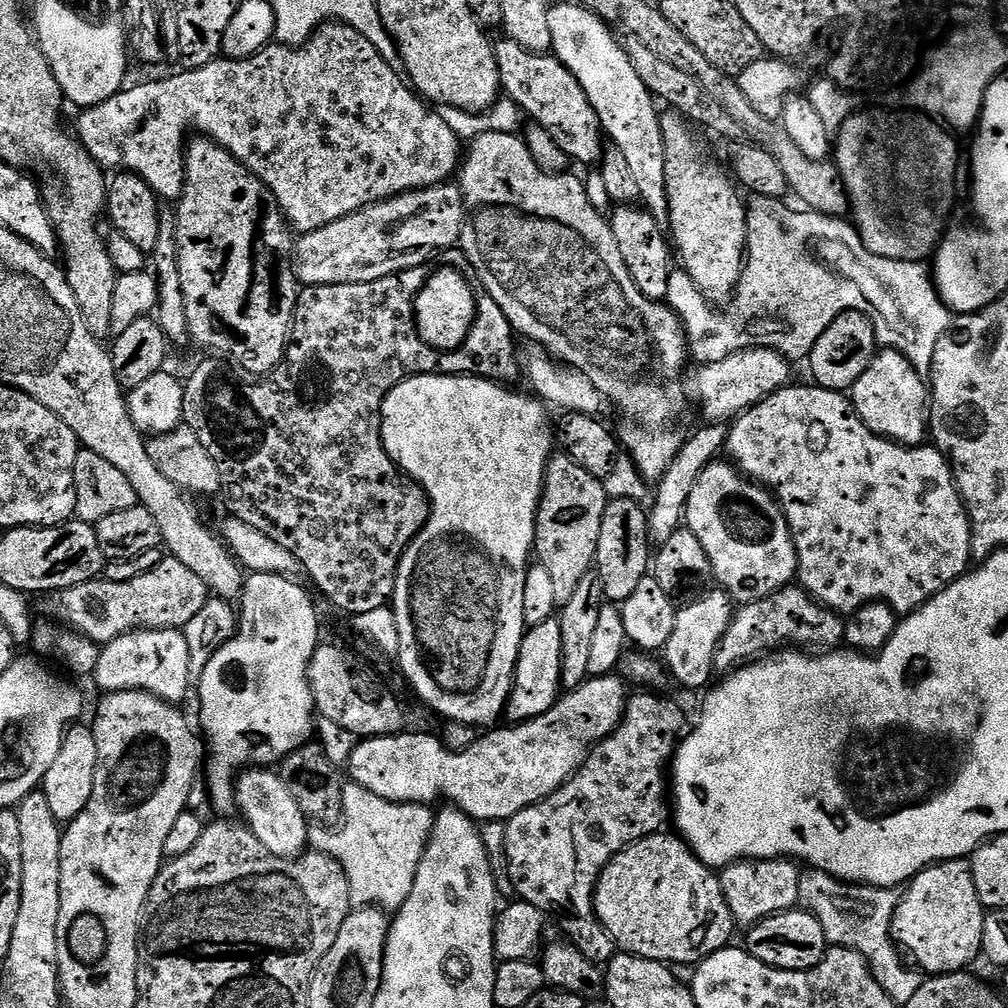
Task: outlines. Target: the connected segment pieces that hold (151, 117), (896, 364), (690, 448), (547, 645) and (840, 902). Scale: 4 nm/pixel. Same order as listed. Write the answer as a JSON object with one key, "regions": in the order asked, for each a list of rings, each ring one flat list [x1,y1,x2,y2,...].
{"regions":[[[329,22,321,24,309,40,299,46,289,47,286,44,273,42,258,54,245,60,217,58,201,68,180,70,177,76,172,76,169,80,148,80,145,84,134,85,133,88,125,87,113,96,107,96,106,102,98,103,92,108,84,108,76,120,74,136,101,169,124,167,120,169,125,173,141,176,161,201,176,202,179,201,180,191,184,188,184,153,186,141,189,139,188,128,197,128,200,131,197,133,201,137,211,140,214,144,221,144,234,159,242,162,264,183,280,208,280,216,297,233,313,232,322,226,330,226,330,222,338,218,346,218,362,210,367,204,377,204,403,192,412,192,415,188,432,188,435,184,443,184,451,177,448,176,451,172,453,175,457,171,458,157,462,152,461,137,457,136,454,130,450,130,450,126,446,126,443,115,436,113,435,116,434,113,428,112,429,105,409,87,405,77,396,71,393,65,387,64,382,58,382,54,378,54,376,47,365,36,358,34,358,30,354,30,349,24]],[[880,350,880,353,875,353,874,359,869,363,866,371,862,374,862,378,858,378,858,382,854,382,854,386,850,390,850,399,853,408,855,408,857,414,861,420,869,426,877,426,876,424,884,423,883,431,888,434,894,434,892,432,908,432,902,437,903,443,908,446,915,445,923,436,926,436,925,428,926,424,919,420,919,416,926,412,926,388,922,383,921,377,917,375,917,372,911,365,900,356,899,353,891,350]],[[712,422,704,427,708,428,700,428,693,436,691,433,690,438,685,439,674,462,670,462,666,474,662,474,662,478,655,485,656,497,652,500,652,508,647,509,649,545,658,546,662,542,666,542,669,540,670,534,674,534,681,528,684,520,684,508,688,505,690,490,694,490,694,482,698,482,698,474,702,474,706,465,713,463,719,457,716,455,719,452,721,455,722,449,725,447,728,428,723,423]],[[553,618,546,622,538,622,538,626,528,628,522,638,522,646,516,663,516,676,512,679,512,693,508,695,506,716,509,721,523,722,533,720,546,714,555,706,562,695,561,676,563,674,562,626,559,619]],[[808,868,801,871,798,898,799,907,812,912,814,918,822,922,822,930,829,945,849,948,862,954,878,986,882,986,882,990,890,994,897,1006,910,1002,910,998,914,998,914,994,922,990,925,973,915,967,907,968,900,961,901,949,894,943,892,919,901,898,901,893,896,888,871,888,869,884,850,884,847,880,839,880,836,876,820,872,817,868]]]}

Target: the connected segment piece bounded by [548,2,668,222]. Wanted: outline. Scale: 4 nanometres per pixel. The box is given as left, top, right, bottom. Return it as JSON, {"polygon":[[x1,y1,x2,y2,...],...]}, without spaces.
{"polygon":[[579,2,553,3,548,8,548,20,551,51,578,78,578,86,586,90,586,98,590,98,590,106,594,106,594,114,600,119,603,135,612,146,622,150,630,176,638,186,639,203,656,221,667,221,666,154,660,116,656,112,658,104,642,78,638,78,628,51,619,39,616,41,617,33]]}

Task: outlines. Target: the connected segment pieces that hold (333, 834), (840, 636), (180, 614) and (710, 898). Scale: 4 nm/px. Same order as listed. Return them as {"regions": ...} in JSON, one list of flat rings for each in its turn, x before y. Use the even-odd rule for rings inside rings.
{"regions":[[[348,790,344,794,344,815,338,830,329,830,324,826,309,827,308,844,340,863,350,882,350,898,356,908,375,906,392,914,403,906,406,898,410,898,410,890,414,890,414,878,418,874,420,859,432,839,435,821,433,809,427,804,399,804,378,798,378,794]],[[780,588,758,602,735,609,730,626,716,651,715,671,731,674,745,664,753,663,789,646,807,650,812,654,831,652,844,644,845,623,845,617,841,613,831,612,803,588]],[[161,558,153,568,146,570,146,574,138,574,138,578,130,582,110,582,97,578,55,593,55,619,103,646,132,629,183,630,198,610,207,606,209,599,206,582,189,567,173,558]],[[653,834,644,837,644,839,629,844,627,848,615,856,612,861,602,870,602,874,596,883,596,894,594,903,596,906,596,917,602,922,602,926,612,935,612,941,616,943,617,949,621,953,630,956,641,956,642,958,650,958,651,960,663,960,669,965,689,964,695,966,700,961,705,960,710,954,714,954,720,948,729,947,732,936,732,928,734,929,734,921,730,914,730,906,726,906,726,898,722,894,722,886,720,885,720,877,713,869,704,865,701,860,692,853,692,849,684,843,679,835,664,836,665,834]]]}

